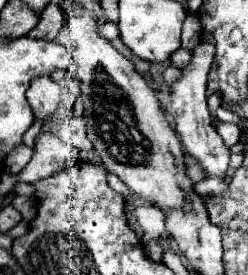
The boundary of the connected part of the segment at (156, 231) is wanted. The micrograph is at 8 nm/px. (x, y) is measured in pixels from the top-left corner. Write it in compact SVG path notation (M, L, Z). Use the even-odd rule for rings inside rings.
M139 204L137 208L129 208L127 220L143 242L159 238L165 232L163 212L151 204Z

